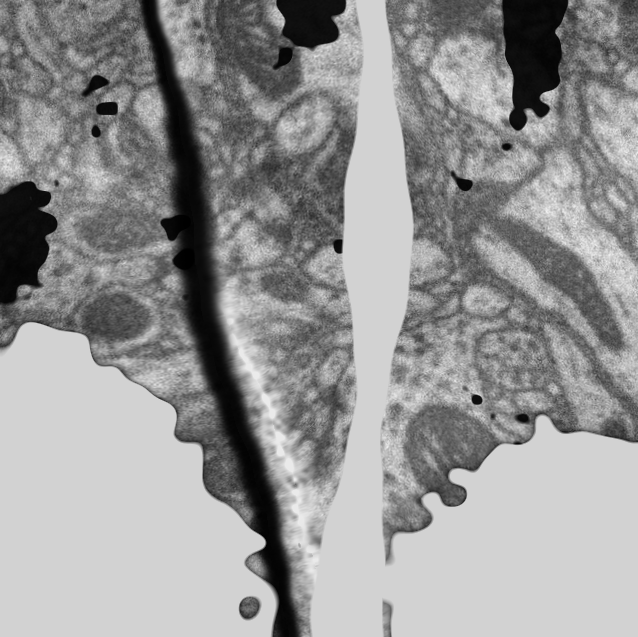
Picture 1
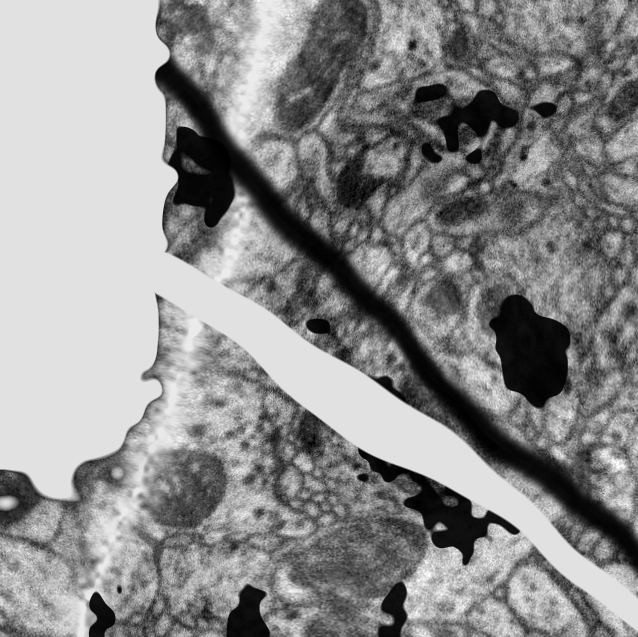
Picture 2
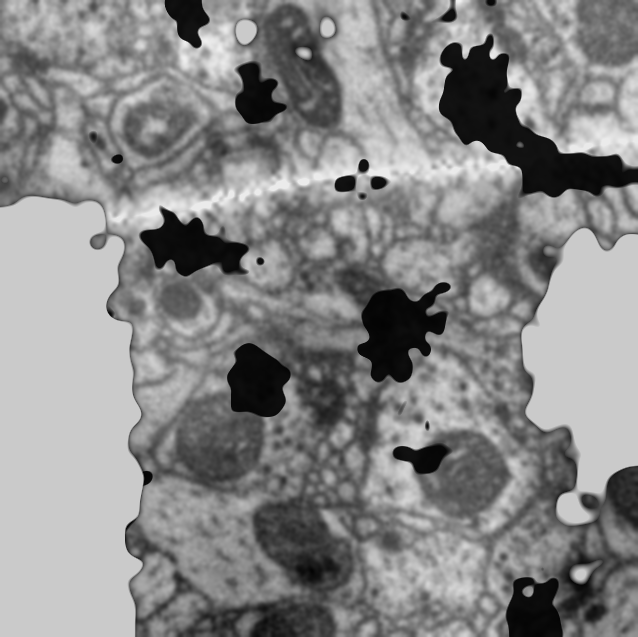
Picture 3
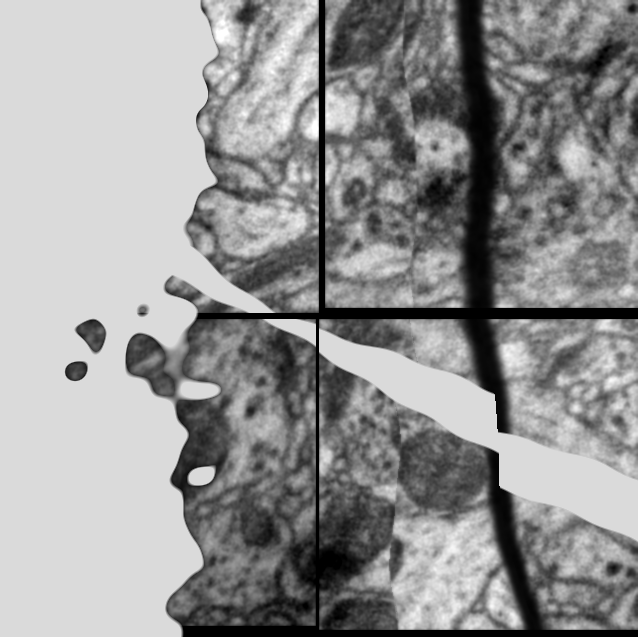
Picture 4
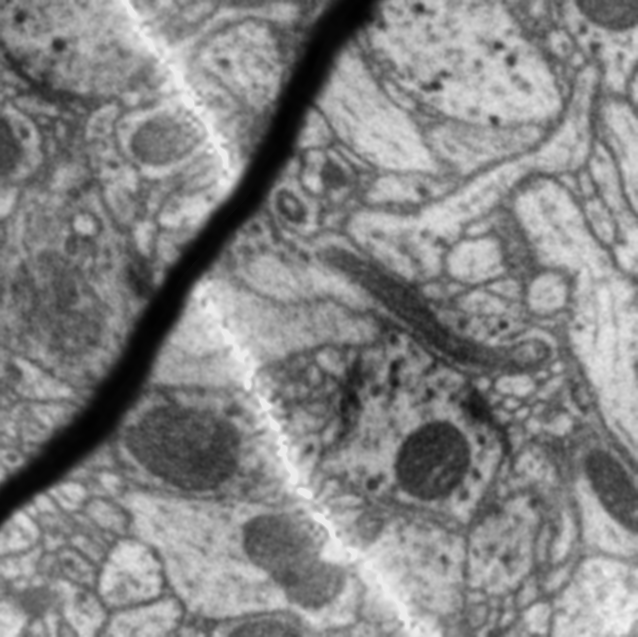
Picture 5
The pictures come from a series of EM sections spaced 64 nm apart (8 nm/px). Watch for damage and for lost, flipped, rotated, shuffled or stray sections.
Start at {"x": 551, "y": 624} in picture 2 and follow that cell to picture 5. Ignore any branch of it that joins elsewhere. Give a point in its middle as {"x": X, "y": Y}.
{"x": 136, "y": 573}

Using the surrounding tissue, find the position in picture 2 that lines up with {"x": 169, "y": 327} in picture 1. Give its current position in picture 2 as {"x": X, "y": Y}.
{"x": 459, "y": 312}

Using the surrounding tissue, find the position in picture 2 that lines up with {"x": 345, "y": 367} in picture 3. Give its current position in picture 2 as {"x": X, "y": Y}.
{"x": 331, "y": 344}

